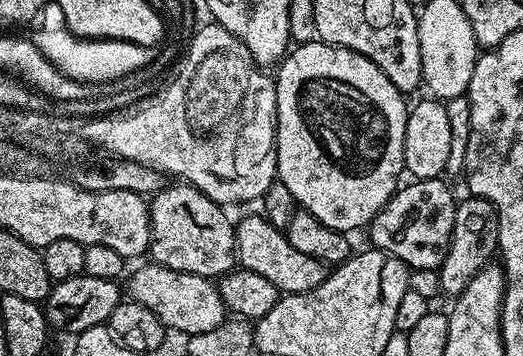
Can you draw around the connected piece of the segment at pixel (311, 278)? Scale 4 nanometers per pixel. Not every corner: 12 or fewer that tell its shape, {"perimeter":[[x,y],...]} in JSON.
{"perimeter":[[261,214],[237,221],[237,263],[282,294],[310,291],[327,265]]}

